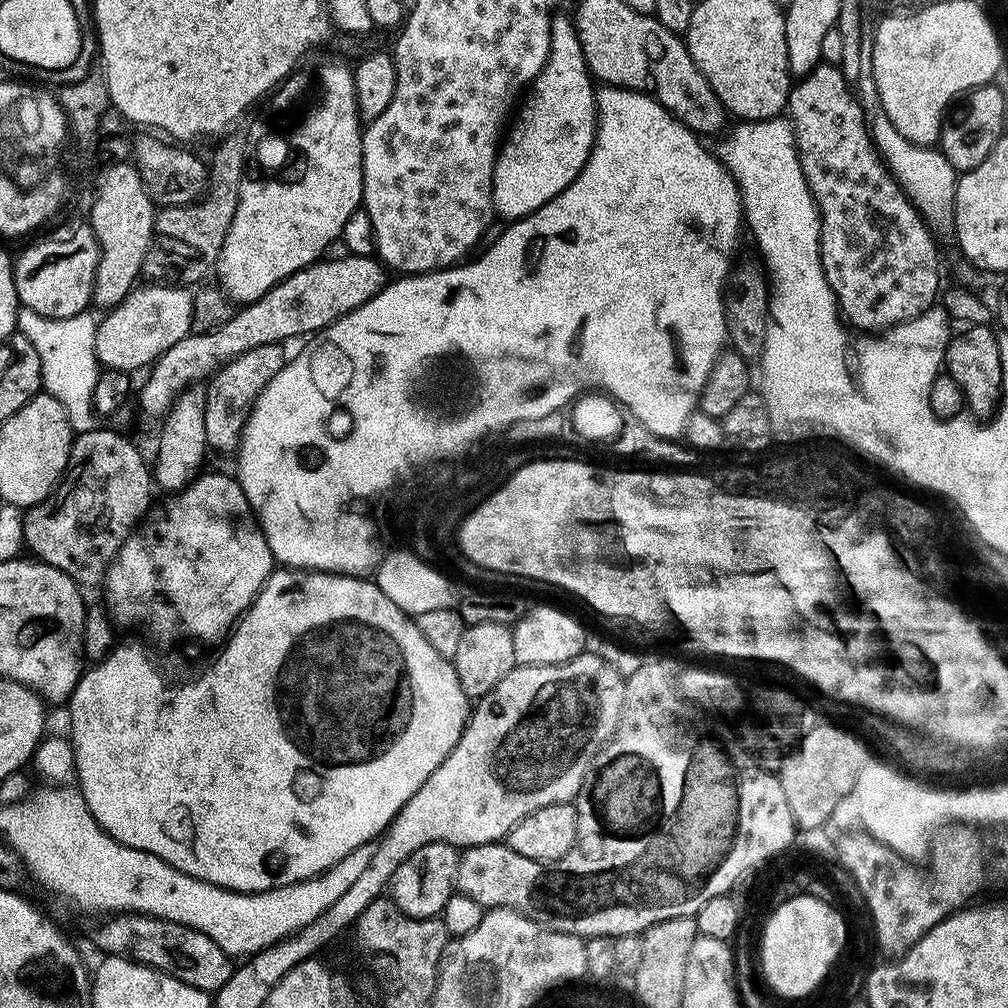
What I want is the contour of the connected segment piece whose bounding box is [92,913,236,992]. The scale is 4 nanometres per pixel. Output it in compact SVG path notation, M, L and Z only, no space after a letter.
M117 913L105 920L92 934L95 944L105 955L129 957L207 992L218 991L235 972L233 959L208 935L193 928L143 913Z

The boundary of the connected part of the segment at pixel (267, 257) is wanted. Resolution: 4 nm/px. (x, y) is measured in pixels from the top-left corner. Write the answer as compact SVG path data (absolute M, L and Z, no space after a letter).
M363 135L352 140L348 156L318 156L318 184L300 194L284 198L252 198L252 188L247 188L244 183L240 185L234 222L230 222L226 242L222 242L222 250L214 269L214 276L220 279L219 287L228 295L229 300L240 306L253 304L258 298L262 298L262 294L266 294L276 284L281 284L290 274L302 270L308 264L316 263L325 255L330 242L340 238L342 226L346 226L346 218L350 218L350 214L354 214L354 210L361 207L364 199L363 141Z

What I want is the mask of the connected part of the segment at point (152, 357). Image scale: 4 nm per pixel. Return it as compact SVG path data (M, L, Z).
M144 282L141 283L139 286L133 288L130 294L126 294L126 298L118 305L117 308L111 309L107 313L108 316L103 321L102 319L96 325L96 358L97 361L105 369L111 370L113 372L127 372L129 374L136 374L136 371L139 368L147 369L149 366L156 363L156 360L159 356L162 355L166 350L170 350L170 346L174 346L178 343L179 340L185 340L188 335L192 332L192 297L193 293L189 291L187 287L184 286L177 286L175 283L168 284L172 282Z

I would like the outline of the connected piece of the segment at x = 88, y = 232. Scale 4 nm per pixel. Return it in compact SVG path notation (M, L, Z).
M91 227L76 228L69 236L60 236L57 240L44 240L41 244L32 244L20 257L15 257L12 277L16 287L17 301L23 307L34 310L46 318L74 318L92 304L94 278L100 261L100 243L96 241Z

